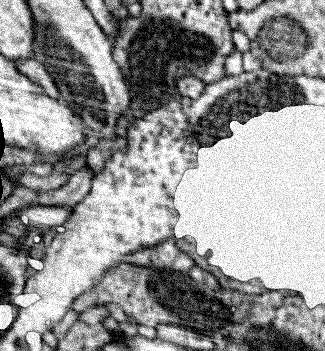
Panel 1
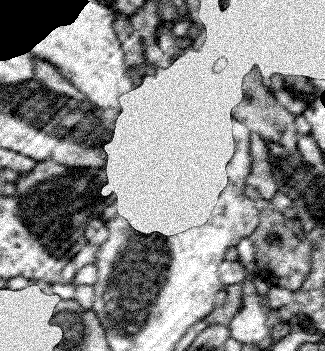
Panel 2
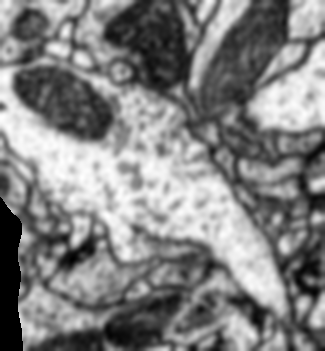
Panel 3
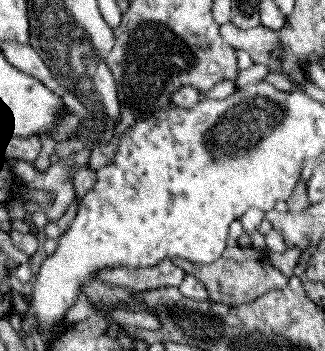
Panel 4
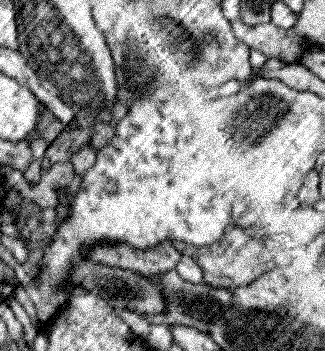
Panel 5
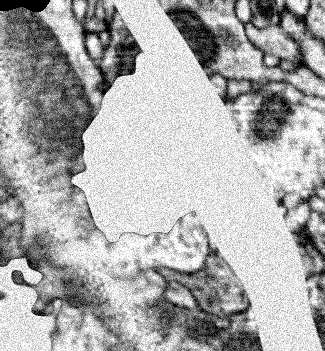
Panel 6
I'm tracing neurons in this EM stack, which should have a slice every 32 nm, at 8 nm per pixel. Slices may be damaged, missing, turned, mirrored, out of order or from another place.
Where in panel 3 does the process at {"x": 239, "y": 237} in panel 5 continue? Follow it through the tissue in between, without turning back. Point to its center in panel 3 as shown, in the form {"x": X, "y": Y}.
{"x": 93, "y": 279}

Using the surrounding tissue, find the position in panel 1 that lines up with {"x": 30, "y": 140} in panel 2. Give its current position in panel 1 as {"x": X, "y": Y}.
{"x": 88, "y": 39}

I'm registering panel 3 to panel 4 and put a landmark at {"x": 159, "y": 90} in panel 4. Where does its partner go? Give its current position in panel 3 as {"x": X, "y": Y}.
{"x": 148, "y": 63}

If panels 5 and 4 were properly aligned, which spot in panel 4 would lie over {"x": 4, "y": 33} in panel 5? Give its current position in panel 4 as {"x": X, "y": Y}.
{"x": 13, "y": 28}

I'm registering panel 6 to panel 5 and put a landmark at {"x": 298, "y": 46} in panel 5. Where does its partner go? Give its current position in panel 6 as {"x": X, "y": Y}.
{"x": 305, "y": 47}

